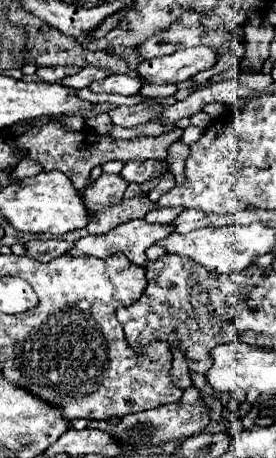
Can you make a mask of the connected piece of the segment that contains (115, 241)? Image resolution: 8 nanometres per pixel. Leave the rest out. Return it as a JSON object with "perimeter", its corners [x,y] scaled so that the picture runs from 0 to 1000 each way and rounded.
{"perimeter":[[[471,480],[391,511],[362,515],[312,515],[268,528],[268,541],[246,546],[254,559],[297,559],[297,555],[333,555],[355,563],[399,563],[420,550],[442,550],[464,568],[478,568],[500,581],[522,581],[529,572],[529,546],[601,520],[630,493],[594,493],[594,489],[536,489],[522,480]]]}

